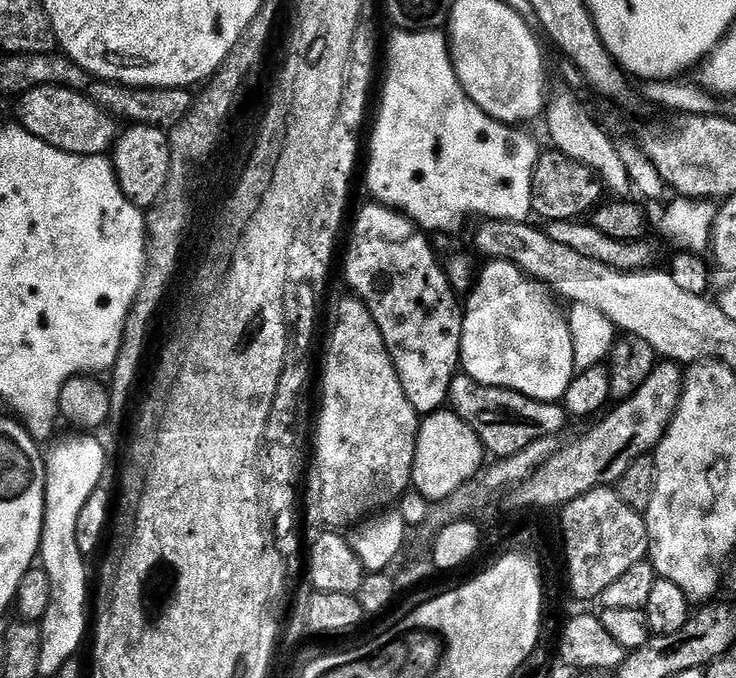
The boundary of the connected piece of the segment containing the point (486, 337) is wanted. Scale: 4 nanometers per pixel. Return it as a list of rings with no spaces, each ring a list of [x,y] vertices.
[[[488,260],[485,268],[478,272],[478,279],[475,281],[474,287],[471,289],[470,297],[466,300],[466,307],[463,309],[464,314],[464,337],[462,338],[462,350],[460,351],[460,362],[462,365],[463,375],[477,380],[479,384],[483,384],[486,388],[509,388],[518,394],[526,394],[535,400],[546,400],[549,402],[563,401],[564,396],[568,393],[568,387],[572,385],[574,377],[577,375],[576,355],[574,354],[574,338],[572,331],[568,325],[568,318],[565,309],[560,309],[557,297],[551,288],[546,284],[540,283],[534,277],[528,276],[518,266],[514,266],[505,260]]]

